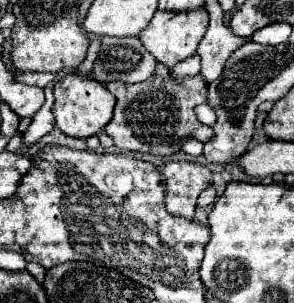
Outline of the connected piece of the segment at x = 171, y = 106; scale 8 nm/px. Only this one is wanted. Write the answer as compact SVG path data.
M202 74L186 78L160 78L150 76L140 84L110 82L106 88L116 96L114 118L108 122L104 132L122 150L138 150L152 156L170 156L178 152L186 138L196 136L200 120L194 114L194 106L206 102L208 80Z

